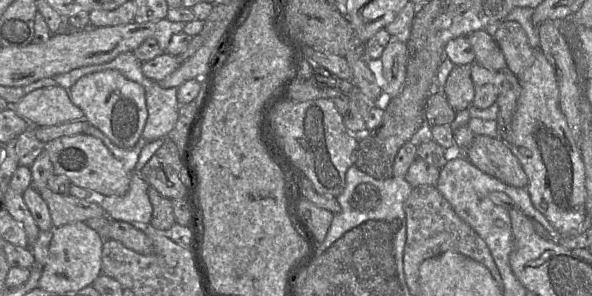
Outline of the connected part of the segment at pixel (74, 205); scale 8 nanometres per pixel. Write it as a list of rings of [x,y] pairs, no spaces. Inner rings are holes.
[[[48,187],[37,191],[48,205],[53,228],[73,222],[86,222],[88,219],[107,215],[97,202],[54,193]]]

